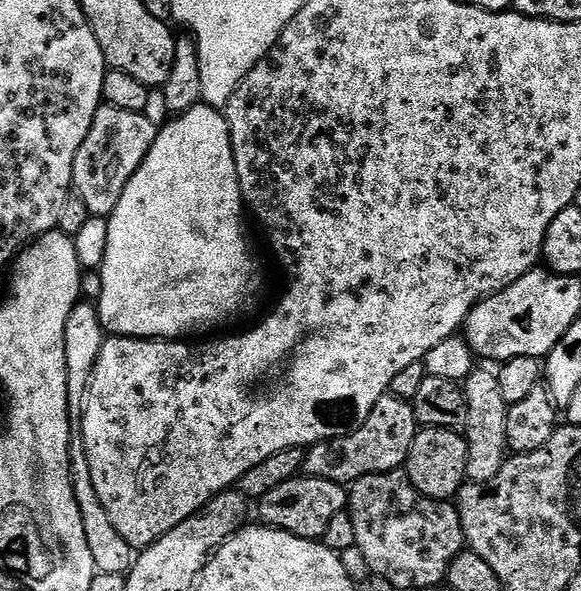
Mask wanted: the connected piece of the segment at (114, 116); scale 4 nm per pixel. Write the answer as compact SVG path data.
M102 105L95 113L91 133L87 133L87 141L79 145L79 153L75 153L72 185L76 198L77 195L81 198L90 216L108 217L115 205L119 205L119 197L123 197L127 181L131 181L139 169L157 136L158 124L153 124L149 117L145 113L131 113L108 105Z

